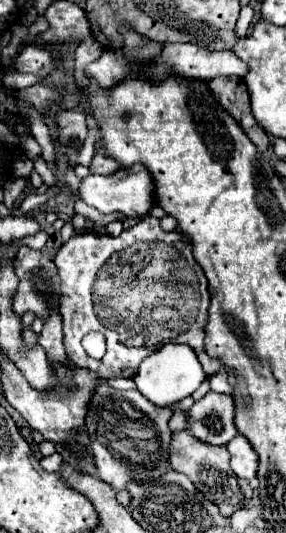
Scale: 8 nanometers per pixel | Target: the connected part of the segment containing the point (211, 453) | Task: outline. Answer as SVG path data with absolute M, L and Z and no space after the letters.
M181 430L181 432L173 432L171 436L171 444L169 444L169 466L185 476L189 476L189 480L195 484L195 488L211 502L215 502L221 510L221 514L233 514L239 508L247 506L253 498L253 488L249 486L247 480L237 478L231 472L229 466L229 452L225 446L211 446L211 444L203 444L201 440L197 440L189 430Z

